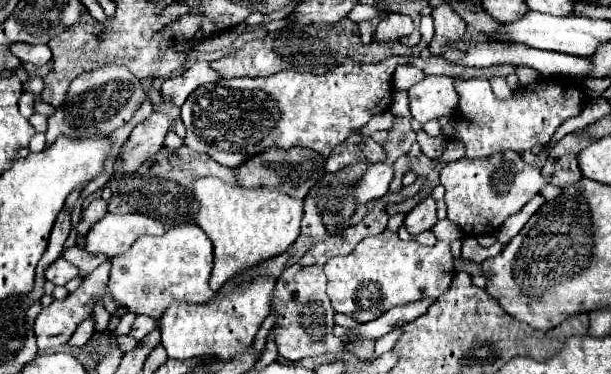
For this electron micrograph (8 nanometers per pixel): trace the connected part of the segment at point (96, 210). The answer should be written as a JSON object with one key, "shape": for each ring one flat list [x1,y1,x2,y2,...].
{"shape":[[95,199,91,201,91,205,87,209,83,209,83,215,81,215,81,221,77,225,77,233,79,235,87,235,87,231,107,213,107,201,103,199]]}

